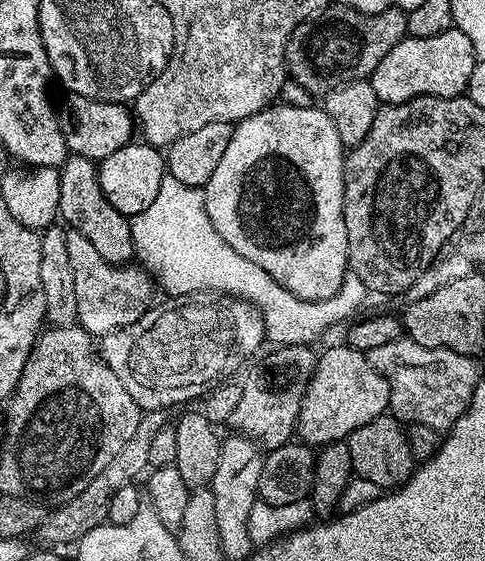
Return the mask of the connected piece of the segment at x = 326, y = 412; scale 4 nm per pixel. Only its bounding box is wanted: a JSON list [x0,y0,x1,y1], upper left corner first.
[296,343,390,447]

